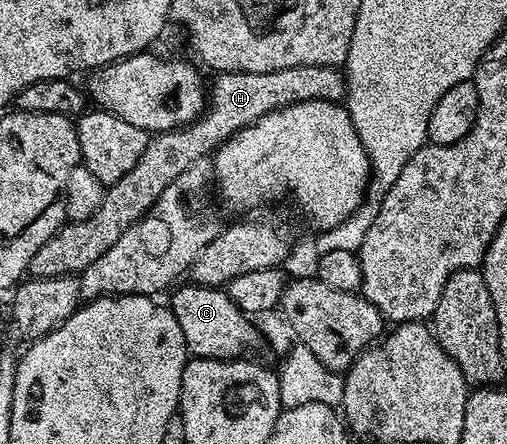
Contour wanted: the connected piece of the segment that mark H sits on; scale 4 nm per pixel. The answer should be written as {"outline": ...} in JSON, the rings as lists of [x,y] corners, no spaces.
{"outline":[[[330,65],[294,67],[286,71],[270,71],[269,73],[222,73],[215,80],[216,86],[213,89],[211,86],[206,97],[206,108],[198,120],[193,121],[190,125],[182,126],[181,129],[171,129],[169,133],[155,134],[149,140],[146,151],[142,151],[142,159],[138,159],[134,171],[122,175],[122,179],[118,179],[118,183],[105,188],[102,207],[98,207],[98,211],[94,211],[94,215],[90,215],[90,219],[68,221],[61,225],[60,230],[53,237],[46,239],[46,243],[42,243],[42,247],[38,247],[38,251],[34,251],[34,259],[30,259],[28,264],[28,277],[79,275],[83,269],[90,267],[90,263],[95,263],[100,256],[106,255],[106,251],[110,251],[110,247],[114,247],[114,243],[118,243],[118,239],[122,239],[122,231],[126,231],[131,225],[148,216],[150,207],[154,207],[158,195],[162,195],[162,191],[166,191],[166,187],[170,187],[170,183],[174,183],[174,179],[178,179],[178,175],[182,175],[182,171],[186,171],[186,167],[215,154],[229,137],[232,137],[238,130],[245,129],[247,125],[252,125],[262,115],[275,109],[284,109],[287,105],[293,105],[299,101],[340,103],[346,97],[345,74],[339,68]]]}

